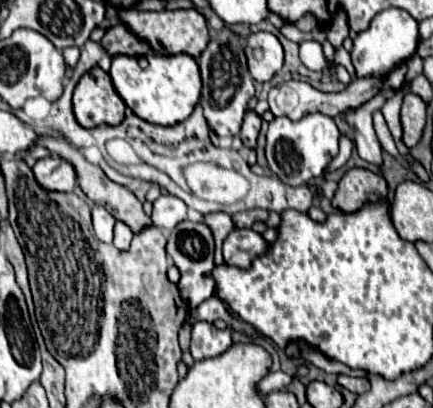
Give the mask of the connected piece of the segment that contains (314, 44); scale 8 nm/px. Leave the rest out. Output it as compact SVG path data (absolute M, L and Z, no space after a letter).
M303 40L299 44L301 62L309 70L325 70L325 56L323 56L323 44L317 40Z

